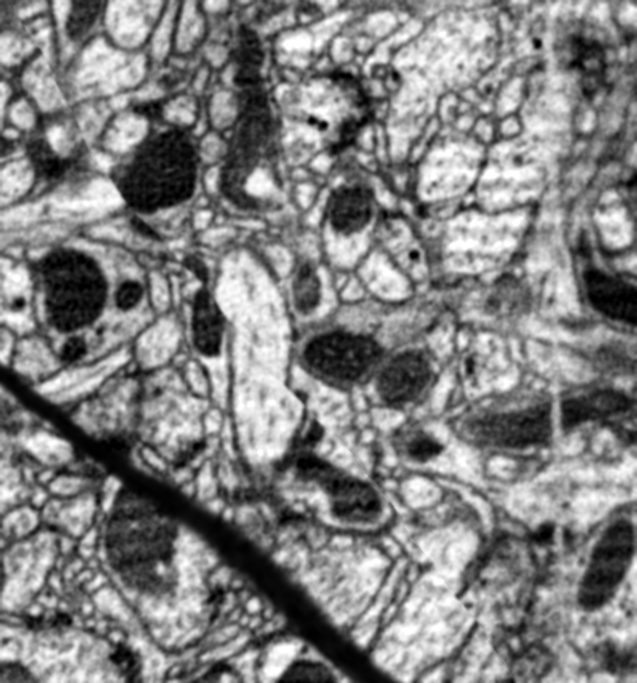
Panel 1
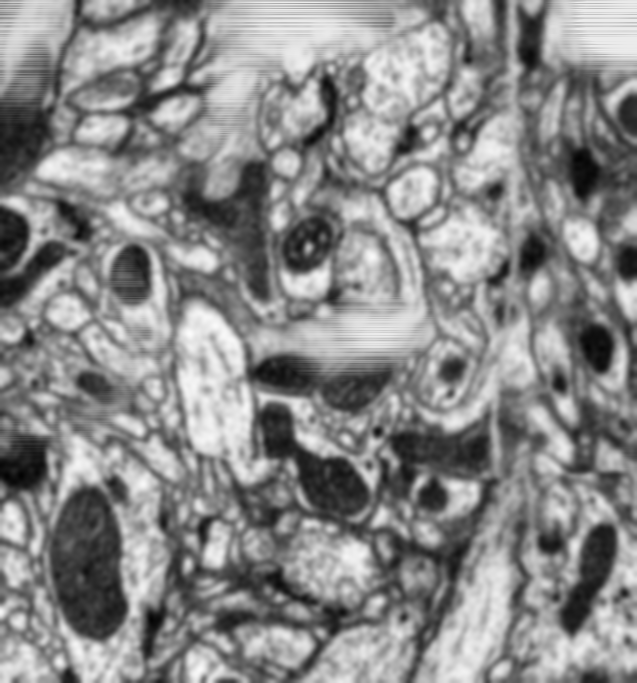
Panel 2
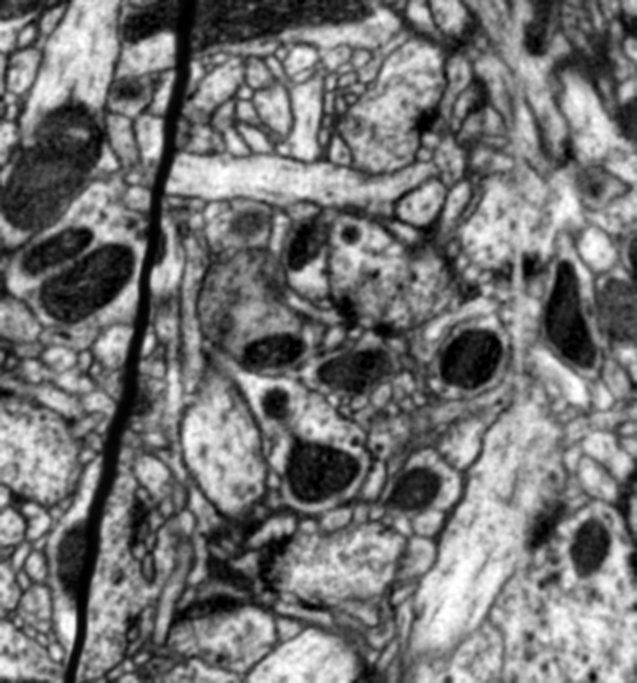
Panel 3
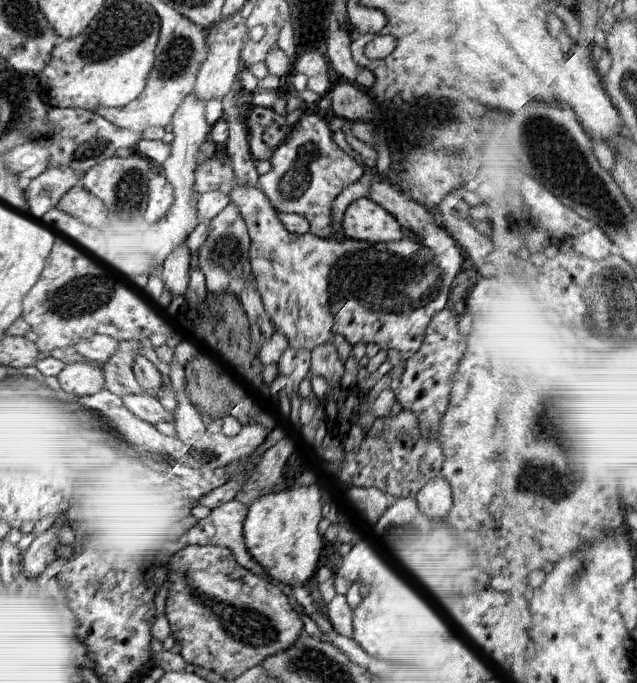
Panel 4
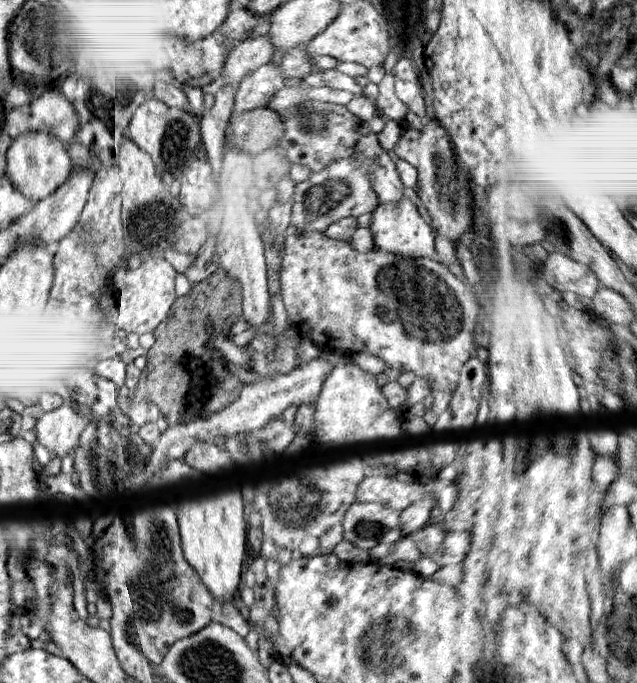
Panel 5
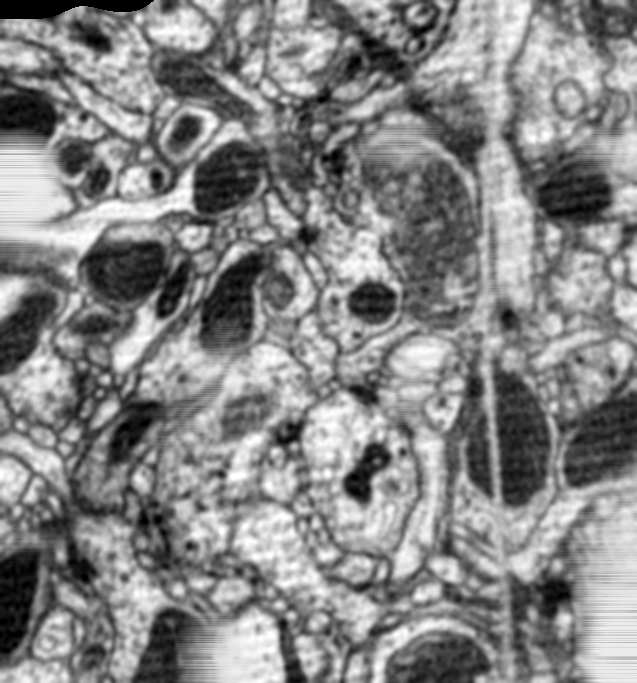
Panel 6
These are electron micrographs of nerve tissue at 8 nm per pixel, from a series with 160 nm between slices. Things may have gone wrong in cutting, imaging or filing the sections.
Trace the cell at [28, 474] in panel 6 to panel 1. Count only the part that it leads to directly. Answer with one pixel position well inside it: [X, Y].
[156, 347]

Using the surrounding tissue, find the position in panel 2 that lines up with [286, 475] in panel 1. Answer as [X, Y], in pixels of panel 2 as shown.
[235, 452]

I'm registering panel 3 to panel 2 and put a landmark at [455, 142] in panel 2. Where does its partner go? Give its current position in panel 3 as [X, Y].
[461, 145]

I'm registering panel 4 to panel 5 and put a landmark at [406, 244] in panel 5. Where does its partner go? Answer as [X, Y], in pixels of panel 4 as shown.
[371, 234]

